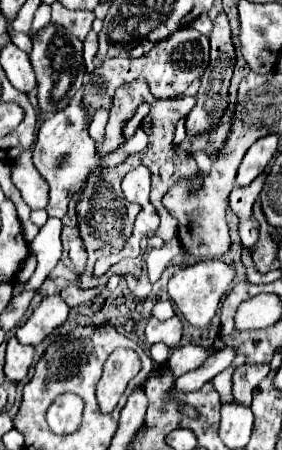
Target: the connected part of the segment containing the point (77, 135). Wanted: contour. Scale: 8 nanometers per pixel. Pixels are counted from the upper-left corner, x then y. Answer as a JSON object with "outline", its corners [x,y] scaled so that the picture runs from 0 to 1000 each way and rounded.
{"outline":[[[259,222],[223,244],[209,244],[188,262],[160,267],[138,280],[131,311],[124,311],[124,324],[117,324],[117,364],[181,418],[181,444],[174,444],[174,458],[167,458],[167,476],[181,484],[223,484],[223,476],[238,471],[245,444],[294,418],[301,396],[330,378],[372,378],[415,369],[436,362],[450,347],[496,338],[521,324],[525,302],[496,282],[475,304],[422,324],[408,338],[351,351],[337,347],[337,320],[326,307],[316,307],[309,284],[316,284],[316,249],[287,231],[287,222]]]}

